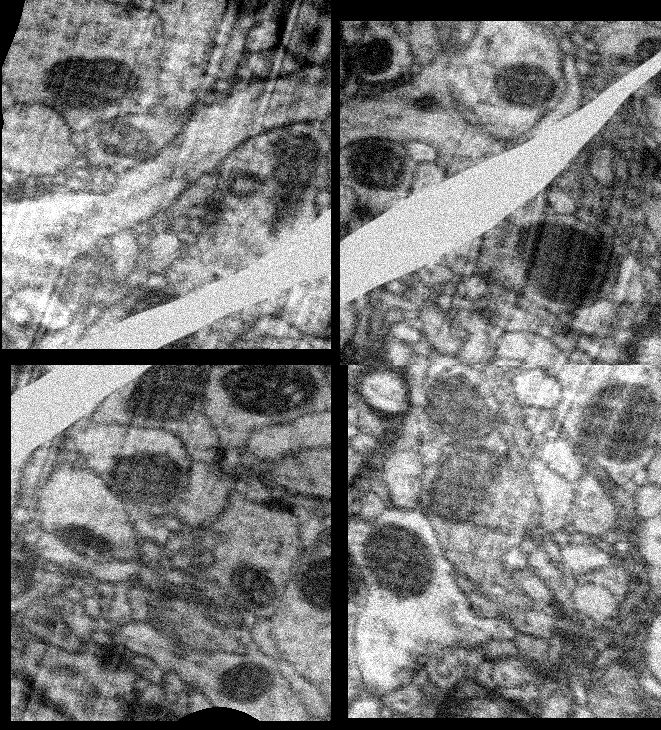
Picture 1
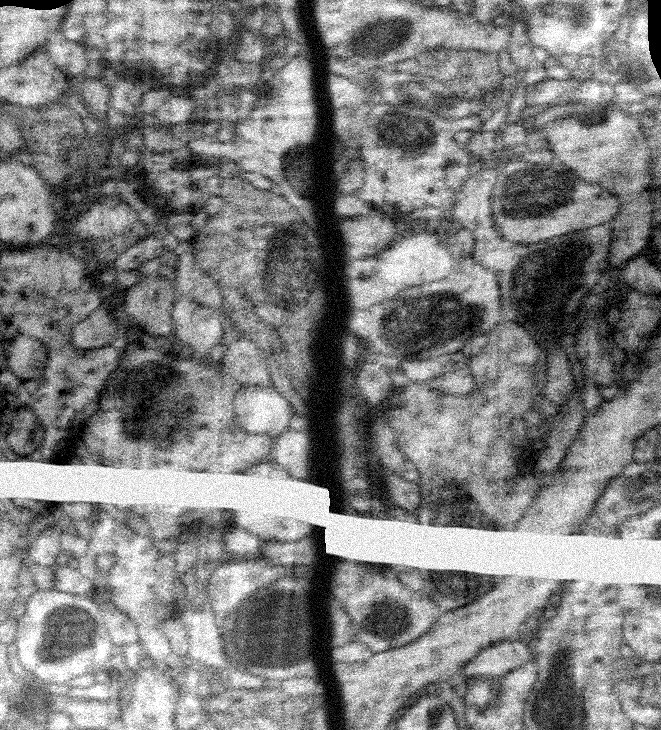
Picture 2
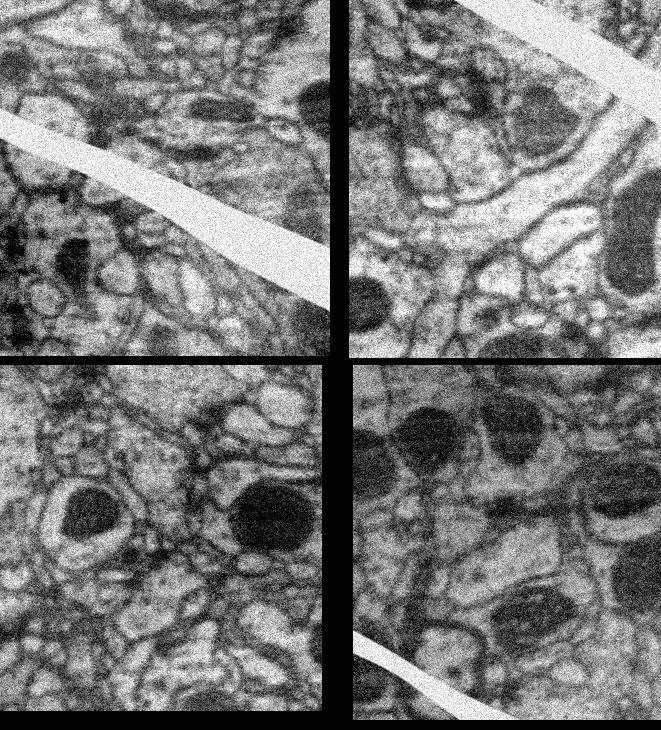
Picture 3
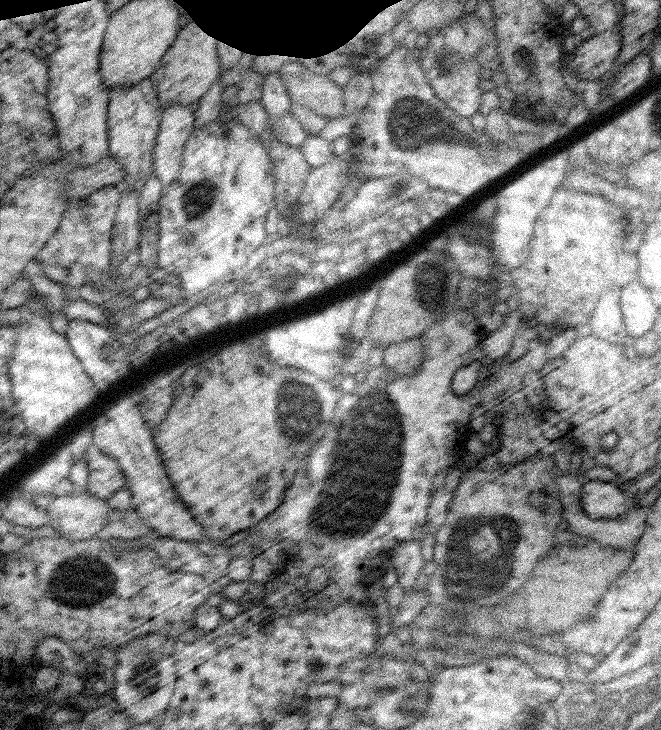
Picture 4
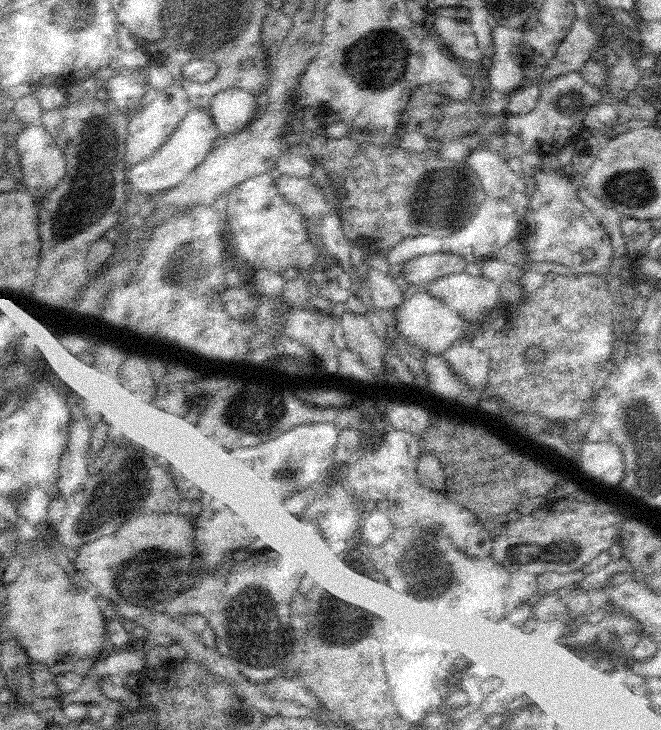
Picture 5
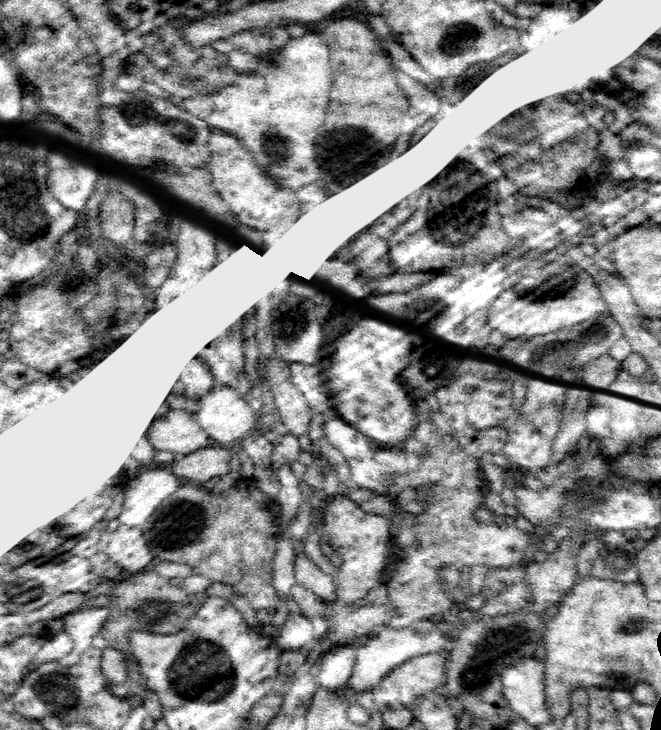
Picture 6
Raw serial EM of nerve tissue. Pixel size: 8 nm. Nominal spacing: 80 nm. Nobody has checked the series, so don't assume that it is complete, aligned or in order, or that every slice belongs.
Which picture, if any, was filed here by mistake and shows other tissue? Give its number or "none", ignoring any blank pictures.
4

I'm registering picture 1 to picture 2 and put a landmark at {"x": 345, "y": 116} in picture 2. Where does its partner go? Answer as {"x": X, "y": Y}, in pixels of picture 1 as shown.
{"x": 292, "y": 611}

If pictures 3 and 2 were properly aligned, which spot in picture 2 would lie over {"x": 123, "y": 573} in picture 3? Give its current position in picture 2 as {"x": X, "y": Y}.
{"x": 103, "y": 689}

